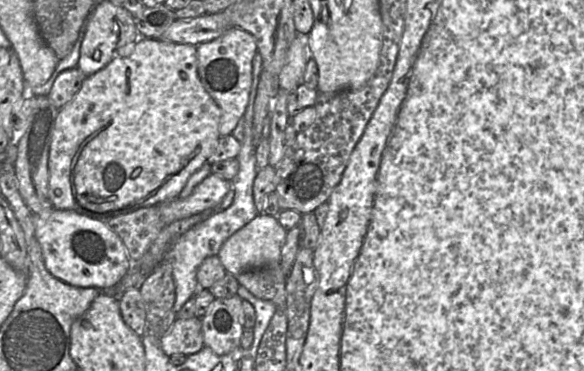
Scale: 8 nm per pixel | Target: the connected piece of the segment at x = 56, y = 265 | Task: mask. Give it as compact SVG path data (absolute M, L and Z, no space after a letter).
M54 208L48 217L32 214L32 220L47 271L64 283L99 290L114 289L132 264L120 237L103 221Z

